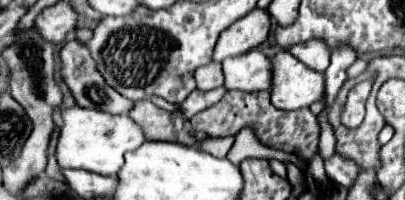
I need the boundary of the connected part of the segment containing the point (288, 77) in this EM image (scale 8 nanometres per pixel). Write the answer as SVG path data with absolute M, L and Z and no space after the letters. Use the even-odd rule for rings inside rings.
M288 51L272 57L272 87L270 101L276 109L294 111L310 107L324 95L324 75L300 63Z

